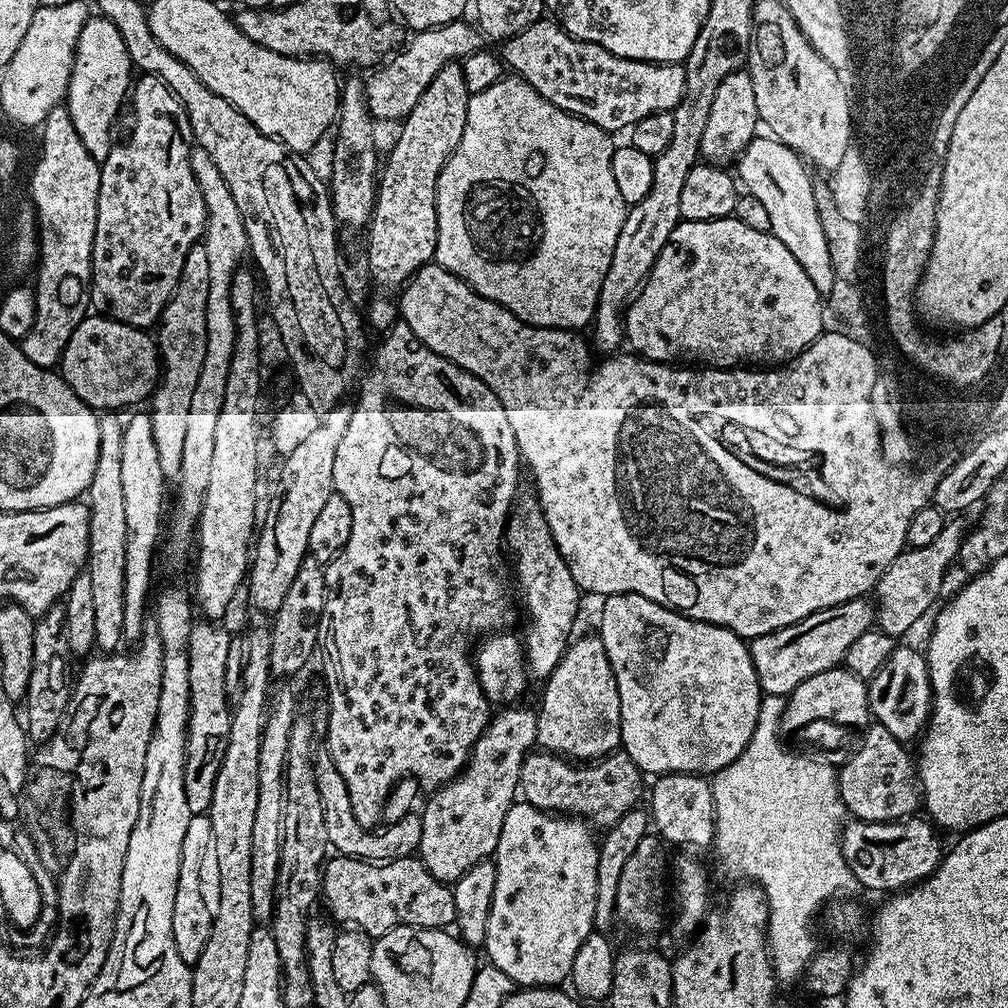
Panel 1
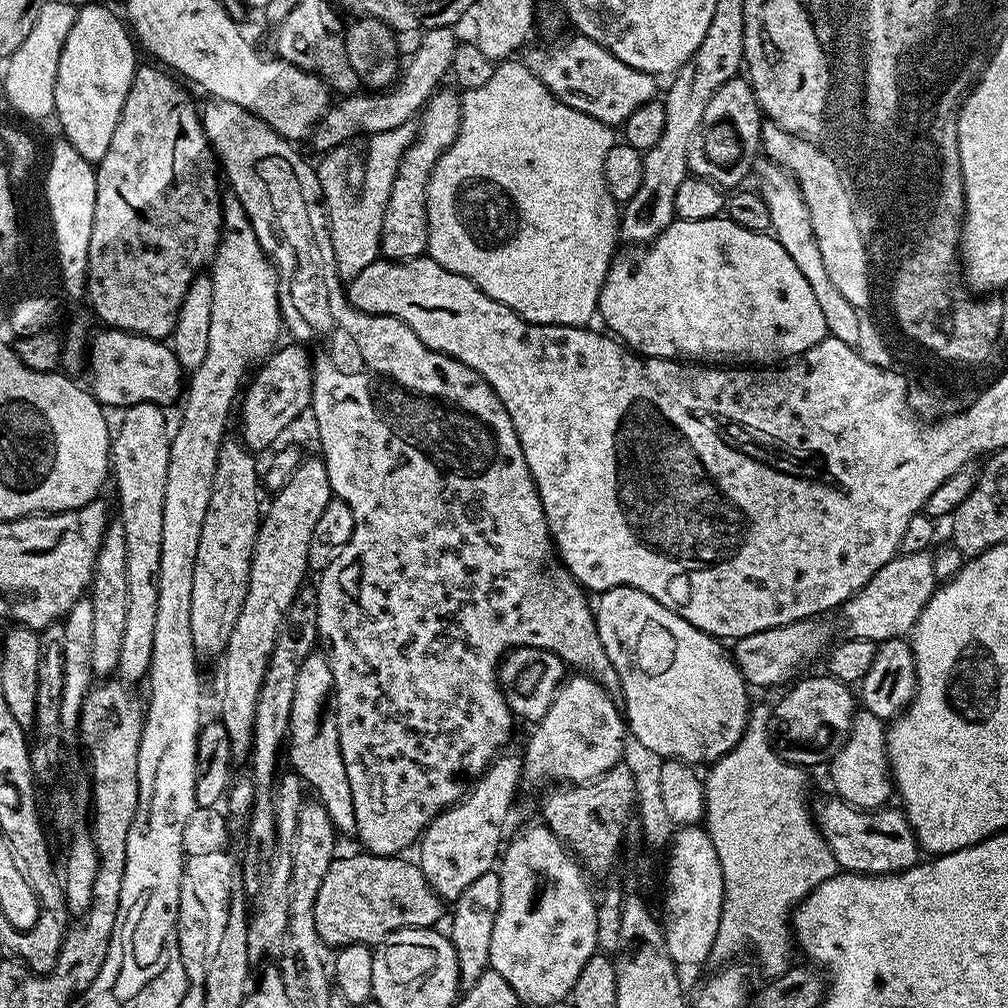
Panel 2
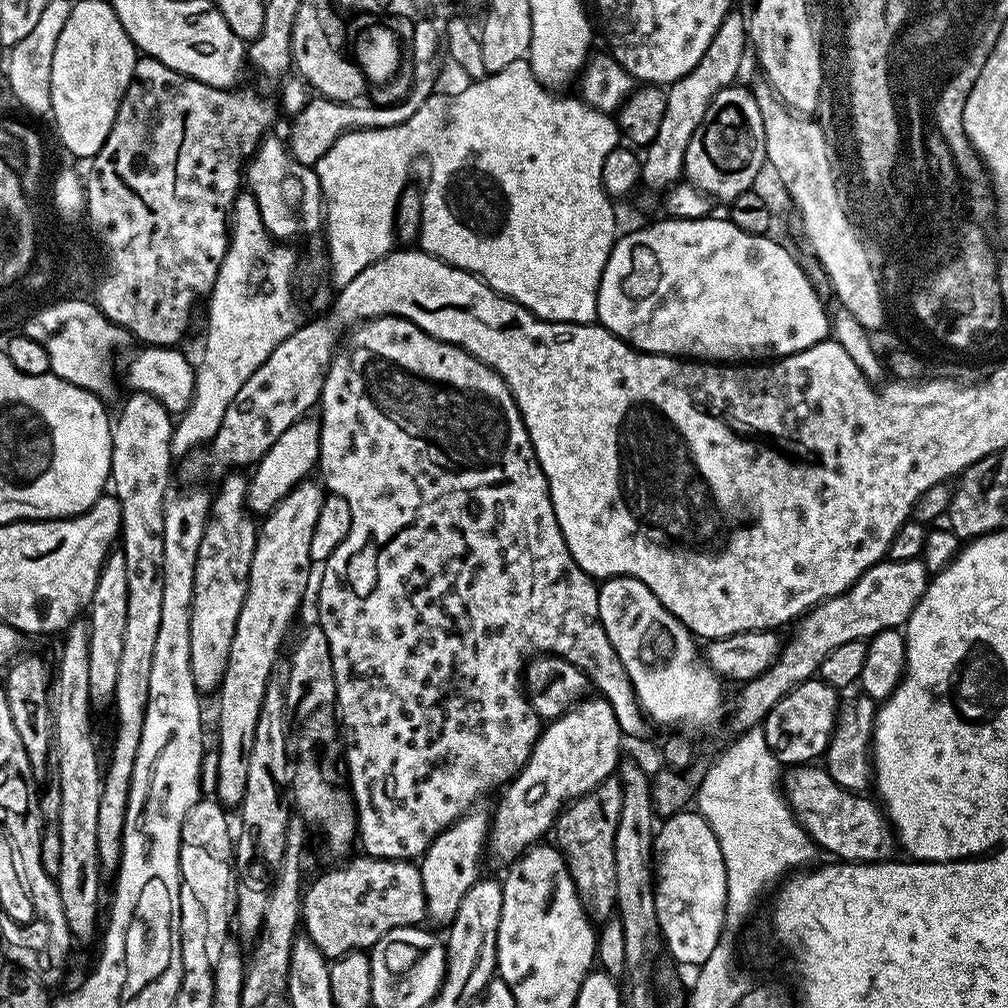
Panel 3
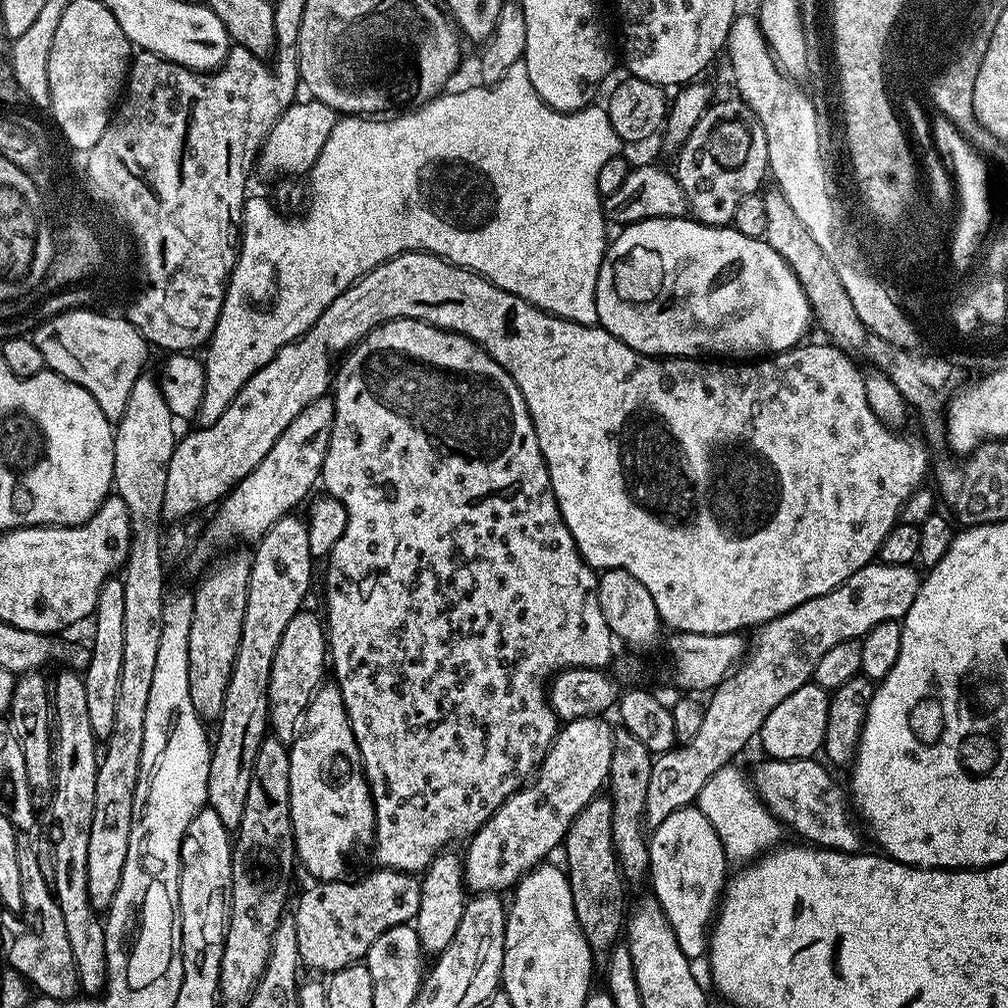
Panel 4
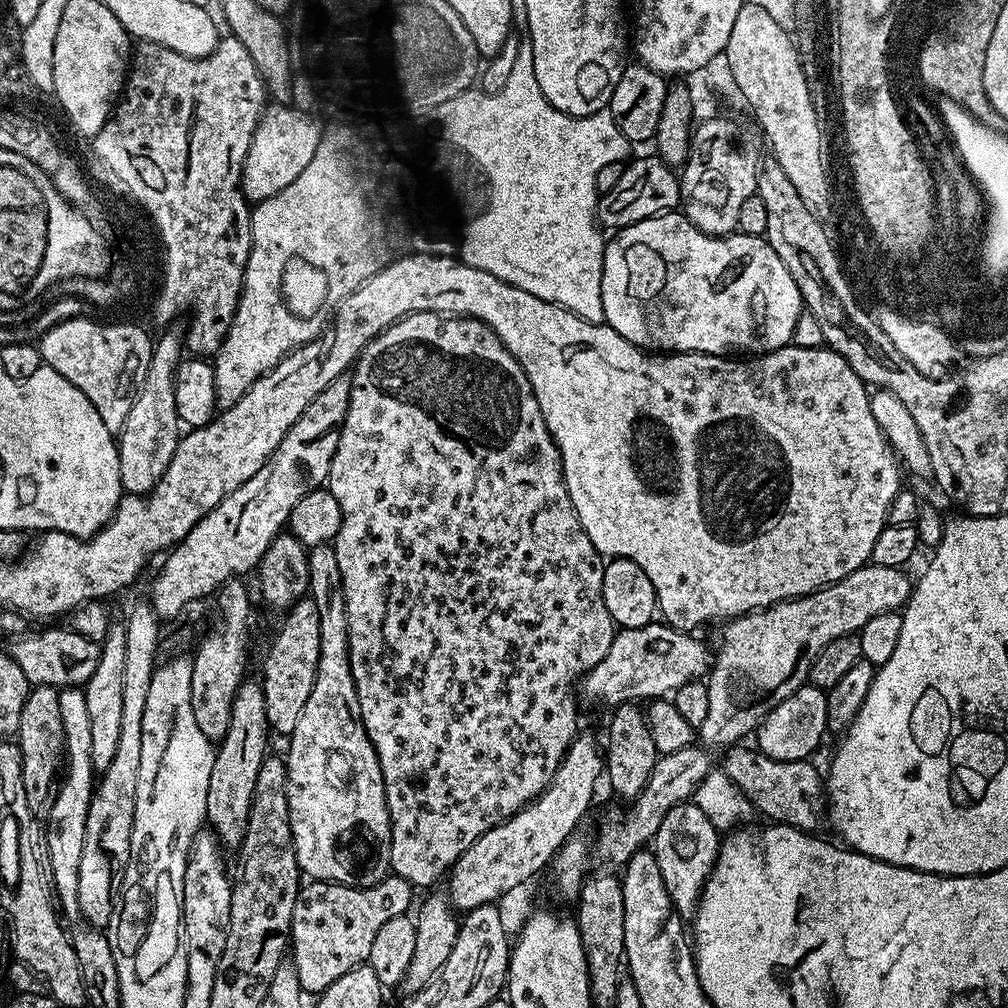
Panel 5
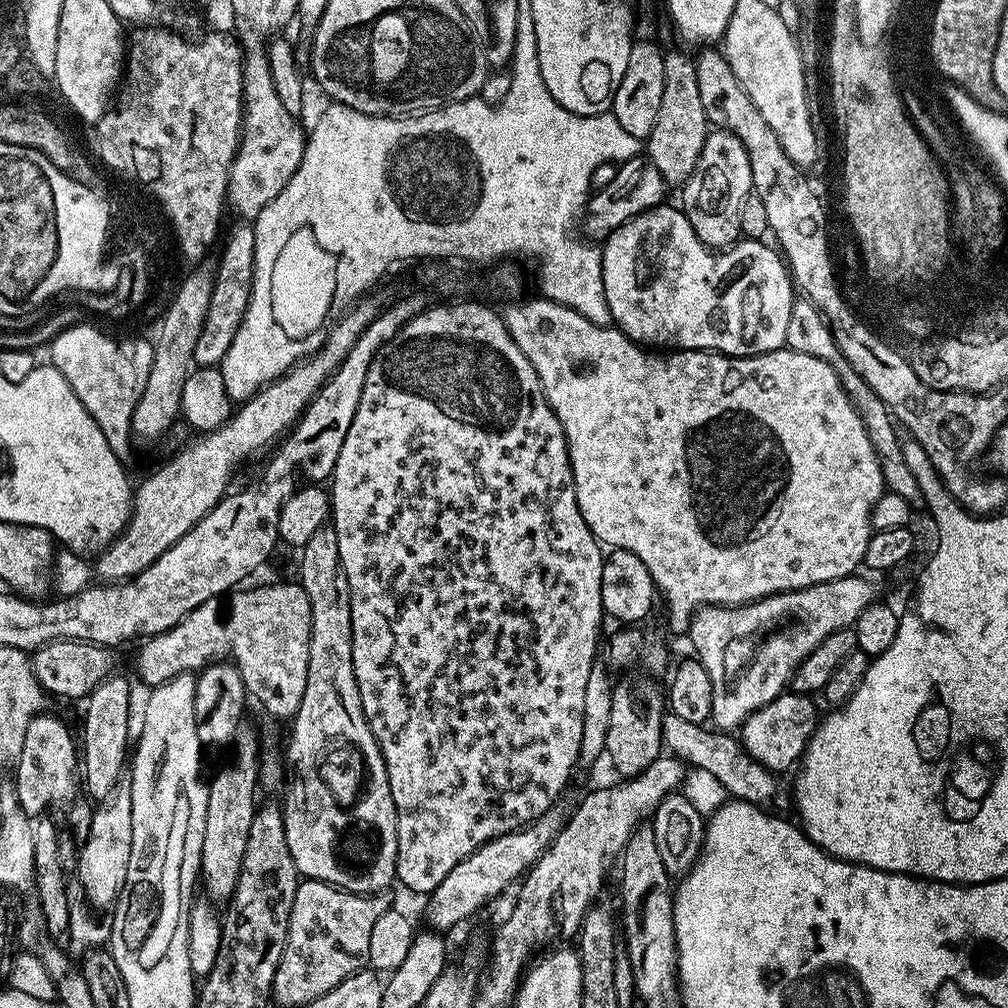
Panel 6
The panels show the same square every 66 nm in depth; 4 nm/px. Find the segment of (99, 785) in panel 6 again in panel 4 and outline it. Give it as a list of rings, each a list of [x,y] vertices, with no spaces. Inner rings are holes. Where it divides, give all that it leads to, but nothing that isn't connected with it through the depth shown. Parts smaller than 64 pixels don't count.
[[[120,578],[107,580],[98,594],[98,602],[90,639],[90,662],[83,669],[86,682],[86,702],[90,713],[90,726],[94,726],[97,741],[107,741],[114,730],[114,713],[117,712],[118,682],[122,678],[122,649],[125,639],[126,590]]]

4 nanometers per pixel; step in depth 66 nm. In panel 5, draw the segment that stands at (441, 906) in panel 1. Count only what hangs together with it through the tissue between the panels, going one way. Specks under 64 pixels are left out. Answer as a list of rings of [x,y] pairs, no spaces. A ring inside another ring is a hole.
[[[391,874],[385,876],[380,884],[369,888],[351,888],[345,884],[331,882],[308,883],[301,887],[298,898],[294,902],[290,963],[298,976],[301,993],[319,994],[325,992],[334,982],[338,982],[338,978],[342,978],[342,974],[354,970],[367,961],[370,946],[374,946],[374,938],[378,934],[378,930],[382,930],[382,926],[386,926],[386,922],[390,922],[390,918],[405,915],[413,907],[414,889],[410,882]]]

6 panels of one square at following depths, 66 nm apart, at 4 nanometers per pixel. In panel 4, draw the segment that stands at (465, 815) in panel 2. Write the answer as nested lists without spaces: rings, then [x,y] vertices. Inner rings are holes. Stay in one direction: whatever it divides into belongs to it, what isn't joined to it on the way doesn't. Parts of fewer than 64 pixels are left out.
[[[452,850],[438,853],[419,877],[420,897],[414,927],[421,946],[428,954],[439,954],[442,950],[446,950],[446,946],[450,946],[455,932],[458,931],[458,922],[462,922],[464,908],[470,899],[464,882],[463,859],[454,853]]]

